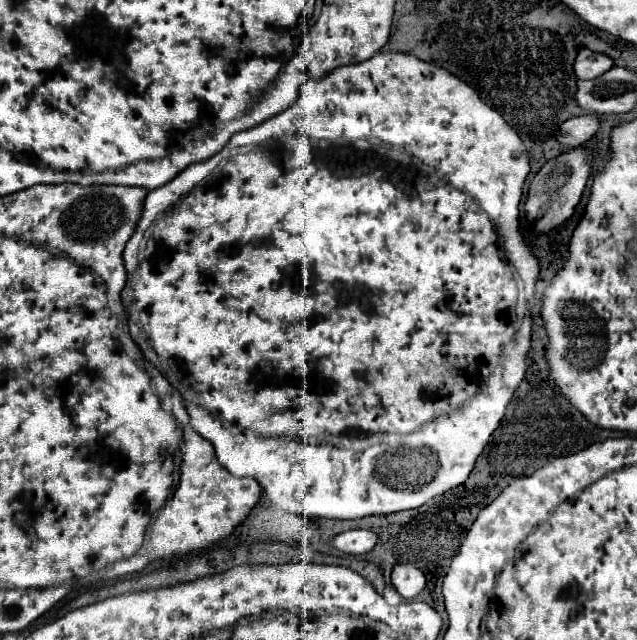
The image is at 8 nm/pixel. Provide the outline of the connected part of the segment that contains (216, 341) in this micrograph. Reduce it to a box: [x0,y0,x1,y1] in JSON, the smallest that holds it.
[122,52,540,520]

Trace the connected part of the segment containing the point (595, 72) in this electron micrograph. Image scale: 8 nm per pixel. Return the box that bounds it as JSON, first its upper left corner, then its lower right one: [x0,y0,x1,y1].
[572,50,614,80]

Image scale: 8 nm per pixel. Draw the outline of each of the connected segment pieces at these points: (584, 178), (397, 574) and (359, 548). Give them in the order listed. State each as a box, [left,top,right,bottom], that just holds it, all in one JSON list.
[[524,146,592,234],[392,564,426,600],[332,528,378,556]]

